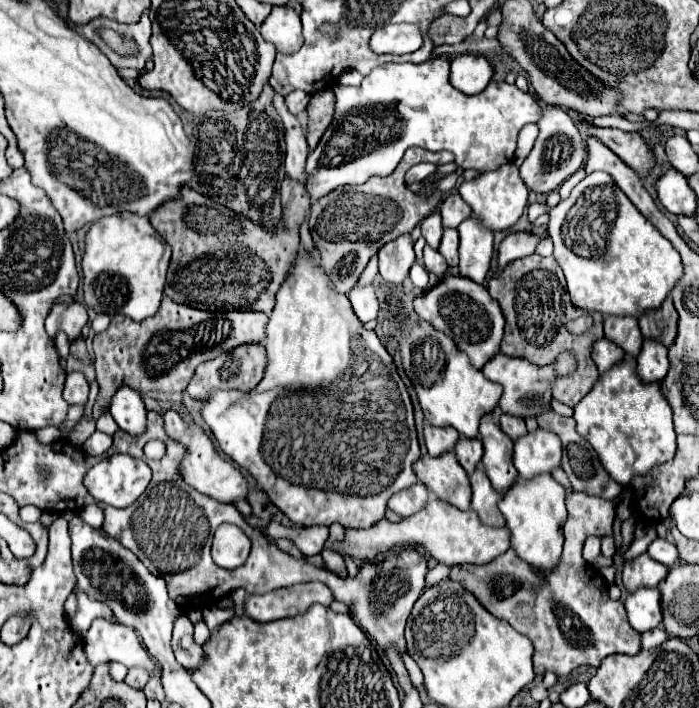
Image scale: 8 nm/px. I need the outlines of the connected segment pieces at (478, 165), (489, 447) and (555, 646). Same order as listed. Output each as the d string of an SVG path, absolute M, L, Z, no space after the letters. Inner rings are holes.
M440 57L422 65L384 63L364 77L358 87L336 85L334 93L338 99L334 123L330 123L326 135L322 135L318 147L306 159L306 173L310 175L306 193L310 199L320 199L340 185L360 185L372 175L390 175L408 147L422 147L428 151L446 149L456 155L456 165L462 169L492 171L514 159L520 129L526 123L534 123L542 117L540 103L530 93L524 93L506 81L490 81L490 87L478 95L458 91L450 85L450 61Z
M484 415L480 421L480 435L484 443L482 465L492 483L492 487L502 493L508 491L518 479L518 473L512 465L512 439L492 421L492 415Z
M572 493L566 499L568 505L568 521L564 525L564 553L560 565L550 573L548 577L538 571L536 567L530 567L518 555L514 549L508 549L494 561L486 565L454 565L450 569L450 579L458 581L468 593L472 593L486 611L490 611L494 617L508 621L516 631L524 633L532 645L534 645L534 671L538 675L544 675L546 671L556 673L558 677L568 675L572 669L580 665L592 665L598 667L600 661L608 655L614 653L624 653L624 655L636 655L640 651L640 633L636 633L626 617L622 601L612 601L608 597L608 585L600 571L596 571L590 563L582 559L582 545L588 535L604 537L612 535L612 523L614 523L614 501L606 501L600 497L590 497L590 495L578 495Z

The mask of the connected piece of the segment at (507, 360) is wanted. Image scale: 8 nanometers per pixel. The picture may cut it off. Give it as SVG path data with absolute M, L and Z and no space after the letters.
M564 351L558 355L556 363L552 365L546 365L546 367L538 367L538 365L532 365L530 361L526 359L516 359L516 357L508 357L508 355L502 355L498 353L494 359L490 359L490 363L482 369L482 373L486 375L486 379L490 381L496 381L504 387L504 393L500 397L500 409L508 415L514 415L514 417L538 417L546 411L550 411L550 403L552 403L552 383L558 379L558 377L566 377L566 375L572 375L578 367L578 361L574 357L572 351Z

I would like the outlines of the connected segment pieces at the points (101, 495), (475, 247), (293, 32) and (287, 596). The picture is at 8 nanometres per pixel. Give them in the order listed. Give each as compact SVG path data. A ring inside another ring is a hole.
M112 455L88 469L88 473L84 475L84 487L100 503L106 503L112 507L128 507L144 493L144 489L150 483L150 477L152 477L152 471L144 459L134 459L130 455Z
M474 217L466 219L458 227L458 231L460 231L458 271L462 277L468 277L476 283L484 283L494 253L494 235L490 231L482 231L482 227L474 223Z
M272 7L272 13L260 25L260 33L280 53L296 53L304 43L300 15L292 7Z
M312 581L312 583L296 583L290 587L280 587L264 595L248 595L244 607L250 619L266 623L302 615L314 603L330 605L332 601L334 601L332 591L324 583Z

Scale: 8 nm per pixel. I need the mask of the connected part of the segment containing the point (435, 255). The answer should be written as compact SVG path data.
M430 245L424 247L424 267L428 273L434 273L436 277L444 277L448 271L446 259L438 251L434 251Z

